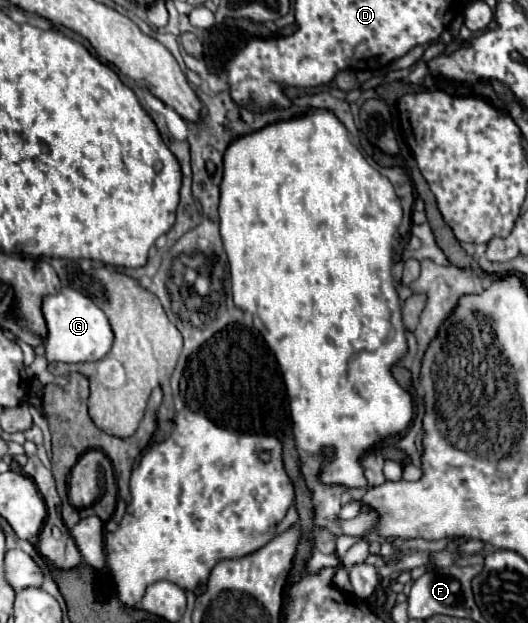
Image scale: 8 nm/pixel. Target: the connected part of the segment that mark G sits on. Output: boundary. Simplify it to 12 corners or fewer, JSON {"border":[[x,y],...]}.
{"border":[[75,289],[43,299],[49,363],[103,359],[105,313]]}

